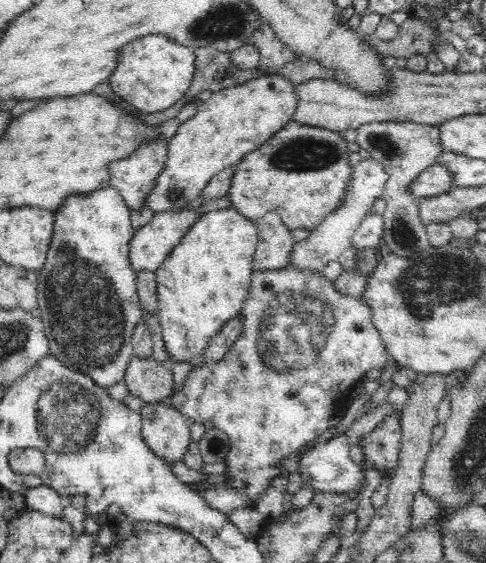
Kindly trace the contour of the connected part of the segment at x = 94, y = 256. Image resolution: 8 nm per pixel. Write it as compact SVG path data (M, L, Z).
M103 187L98 191L88 193L88 195L68 195L68 199L54 211L54 233L50 239L50 247L46 253L44 267L37 272L38 276L38 299L36 313L42 318L44 331L48 335L51 355L66 367L82 374L90 375L94 383L100 387L110 389L110 387L125 382L125 374L133 356L132 337L138 321L144 316L144 308L140 304L137 290L137 273L130 266L130 239L134 237L134 229L130 226L130 208L126 205L124 198L115 187Z

